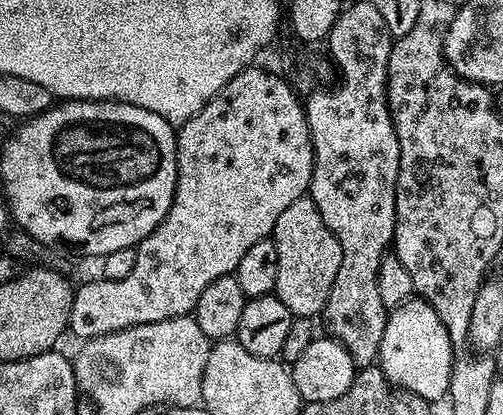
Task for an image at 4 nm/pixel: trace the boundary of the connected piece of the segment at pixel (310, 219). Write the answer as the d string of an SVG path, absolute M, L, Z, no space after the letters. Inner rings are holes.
M309 195L296 198L280 218L276 218L276 226L272 233L276 246L276 286L273 295L278 297L284 306L295 317L317 317L325 313L328 294L332 294L332 282L336 282L336 273L340 271L342 251L340 242L332 230L320 218L320 210Z

